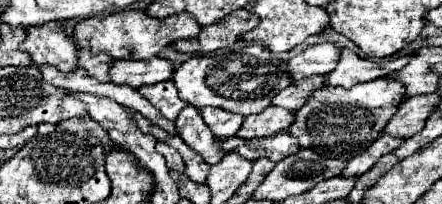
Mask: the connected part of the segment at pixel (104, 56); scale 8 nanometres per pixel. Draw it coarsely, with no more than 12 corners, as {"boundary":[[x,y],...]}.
{"boundary":[[80,49],[80,65],[100,83],[110,81],[112,57]]}

